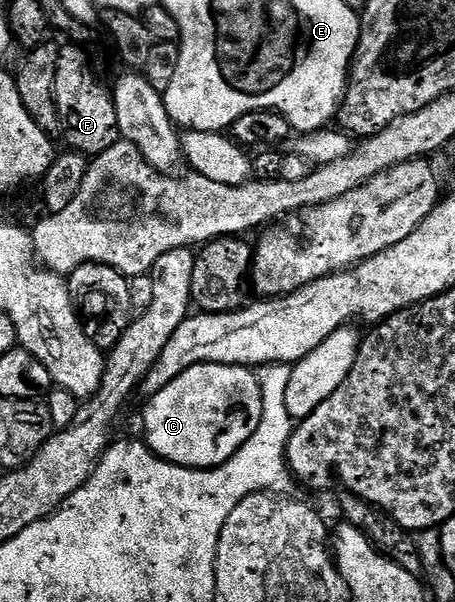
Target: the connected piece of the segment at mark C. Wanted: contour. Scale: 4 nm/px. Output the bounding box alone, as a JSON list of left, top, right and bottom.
[142,364,262,470]

